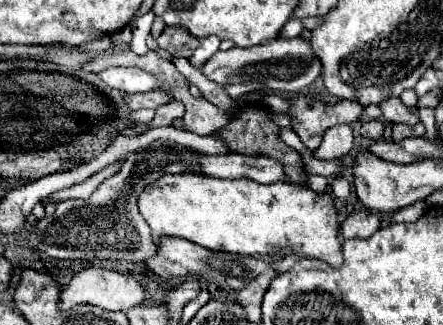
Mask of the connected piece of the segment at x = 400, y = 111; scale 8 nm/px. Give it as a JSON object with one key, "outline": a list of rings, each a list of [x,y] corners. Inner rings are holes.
{"outline":[[[391,97],[389,101],[383,101],[379,105],[383,109],[383,117],[389,123],[405,123],[405,125],[415,125],[419,123],[417,119],[417,109],[409,109],[401,103],[399,97]]]}

